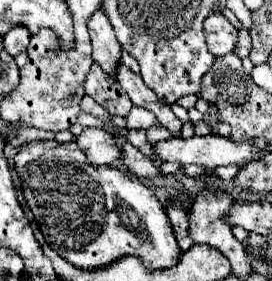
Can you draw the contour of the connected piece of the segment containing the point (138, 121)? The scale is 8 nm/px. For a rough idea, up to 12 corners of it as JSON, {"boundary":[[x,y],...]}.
{"boundary":[[132,107],[128,129],[148,129],[156,121],[148,109]]}

